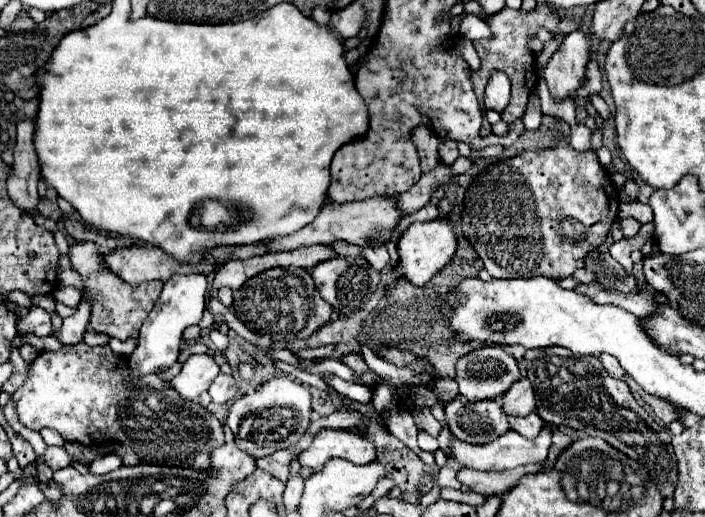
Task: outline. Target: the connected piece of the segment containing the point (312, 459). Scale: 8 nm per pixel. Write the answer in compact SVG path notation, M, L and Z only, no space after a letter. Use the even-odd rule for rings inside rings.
M322 428L314 436L312 446L298 456L298 462L302 466L322 470L324 464L332 458L344 458L344 460L360 466L360 464L368 464L376 458L376 448L352 430Z

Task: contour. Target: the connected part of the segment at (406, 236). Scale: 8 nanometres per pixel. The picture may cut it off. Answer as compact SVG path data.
M446 218L430 222L414 222L398 240L398 254L404 278L416 286L424 286L440 268L444 268L456 252L456 234Z

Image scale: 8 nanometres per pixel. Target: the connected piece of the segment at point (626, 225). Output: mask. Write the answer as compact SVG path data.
M624 218L624 220L618 220L620 222L620 230L624 232L624 238L628 240L628 238L632 238L632 236L636 236L636 232L640 230L640 222L638 220L634 220L634 218Z

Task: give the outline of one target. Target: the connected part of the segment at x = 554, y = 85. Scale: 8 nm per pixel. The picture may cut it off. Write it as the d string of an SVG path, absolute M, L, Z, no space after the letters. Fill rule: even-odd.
M584 32L566 34L560 48L552 54L546 64L542 78L548 82L548 88L556 100L568 98L572 90L578 88L584 78L586 64L590 60L590 40Z

